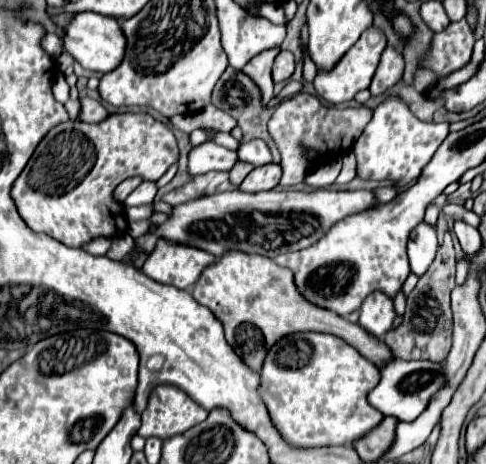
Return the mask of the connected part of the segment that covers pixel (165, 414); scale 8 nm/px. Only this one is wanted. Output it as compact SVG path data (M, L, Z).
M157 385L149 393L147 407L141 415L141 437L167 439L199 425L207 419L207 411L197 405L185 391L175 385Z

